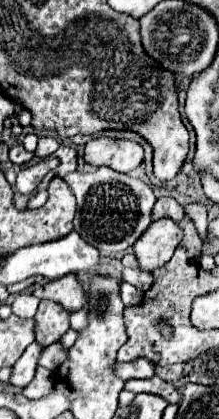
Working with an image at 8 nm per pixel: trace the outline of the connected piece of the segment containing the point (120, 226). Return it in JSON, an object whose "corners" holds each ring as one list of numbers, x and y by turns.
{"corners":[[98,167,94,173,68,173,64,181,72,187,78,201,74,231,78,231,82,239,90,241,90,245,100,249,100,253,124,253,152,223,150,211,156,197,140,179,132,179,130,175,118,173,110,167]]}

